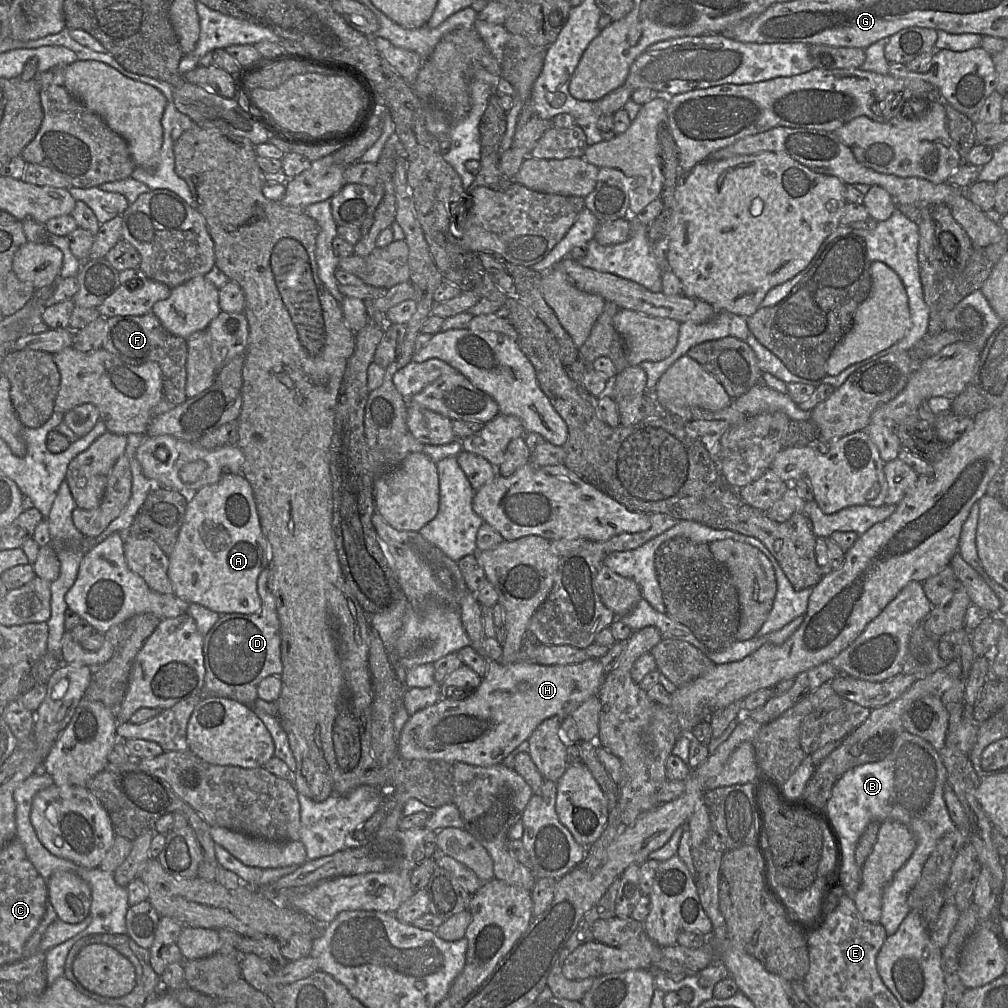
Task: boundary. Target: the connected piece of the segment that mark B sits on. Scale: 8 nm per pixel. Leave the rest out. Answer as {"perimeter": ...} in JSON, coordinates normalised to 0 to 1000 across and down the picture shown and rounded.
{"perimeter":[[[897,724],[891,729],[886,744],[879,752],[841,764],[830,773],[825,782],[819,802],[834,832],[834,879],[844,892],[854,877],[854,862],[848,855],[848,842],[861,817],[889,814],[898,818],[909,832],[906,847],[889,865],[876,886],[873,916],[880,929],[889,926],[902,906],[901,888],[912,874],[916,860],[931,835],[939,826],[949,822],[936,791],[938,778],[939,766],[933,747],[919,734]]]}

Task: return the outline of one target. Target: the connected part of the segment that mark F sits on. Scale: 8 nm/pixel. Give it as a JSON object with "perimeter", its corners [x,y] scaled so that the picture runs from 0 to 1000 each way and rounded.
{"perimeter":[[[152,310],[141,313],[106,315],[101,345],[125,361],[157,360],[161,369],[163,395],[173,403],[181,401],[186,396],[184,391],[186,337],[166,328]]]}

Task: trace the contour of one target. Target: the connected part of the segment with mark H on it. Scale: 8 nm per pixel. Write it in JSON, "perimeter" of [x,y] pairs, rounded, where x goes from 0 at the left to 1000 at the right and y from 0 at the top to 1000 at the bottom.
{"perimeter":[[[465,586],[456,599],[459,622],[466,634],[466,641],[482,653],[484,665],[475,682],[465,690],[455,693],[437,693],[405,712],[395,731],[395,748],[406,754],[440,754],[445,757],[460,756],[472,760],[488,760],[499,757],[503,749],[518,736],[523,735],[532,721],[541,713],[553,710],[560,713],[577,697],[593,690],[601,673],[594,654],[582,654],[578,658],[542,661],[532,657],[514,656],[499,660],[481,650],[480,636],[483,633],[479,623],[479,602],[471,589]]]}

